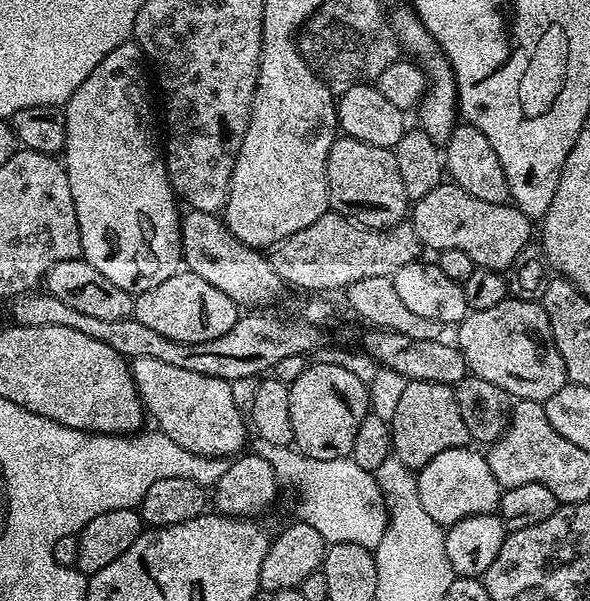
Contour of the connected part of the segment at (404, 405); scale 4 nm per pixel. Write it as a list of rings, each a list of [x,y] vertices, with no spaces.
[[[407,381],[389,423],[392,453],[413,470],[426,466],[433,458],[437,458],[437,454],[441,454],[441,450],[465,448],[472,443],[464,419],[461,418],[460,407],[457,406],[454,387],[441,382]]]

